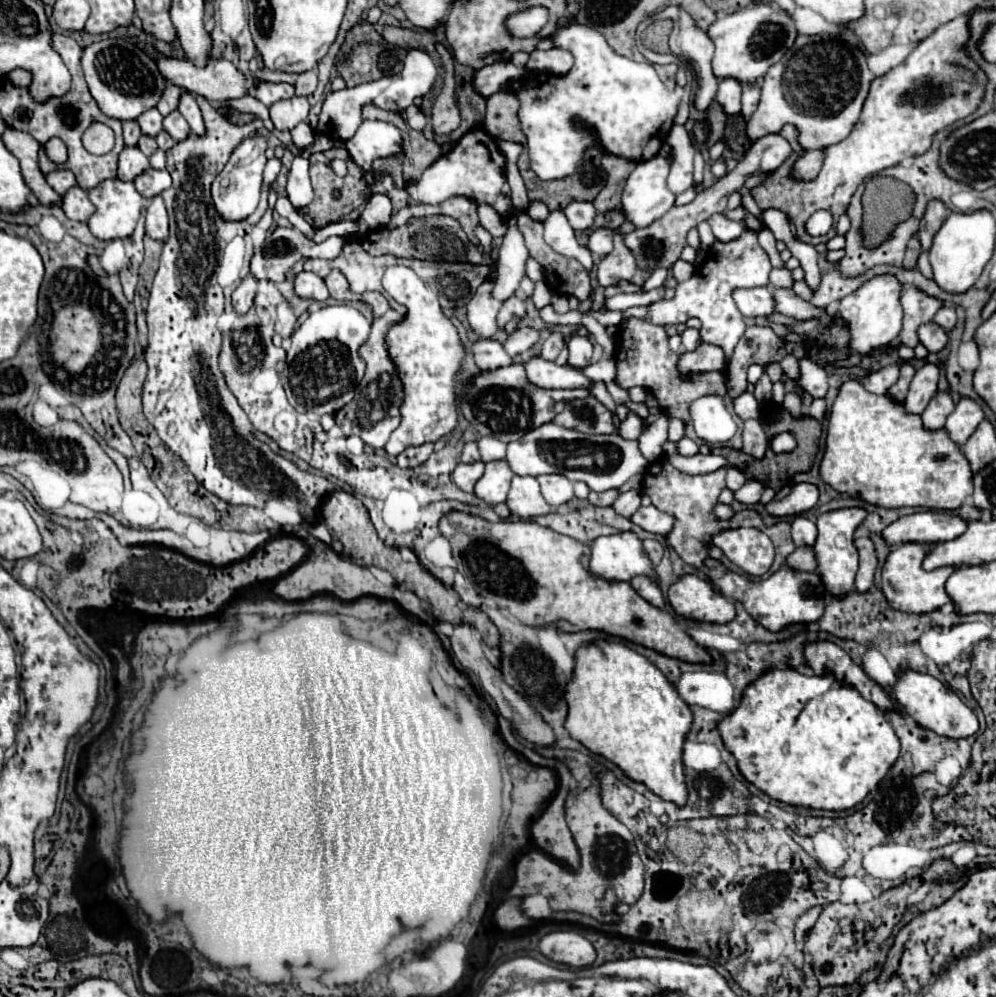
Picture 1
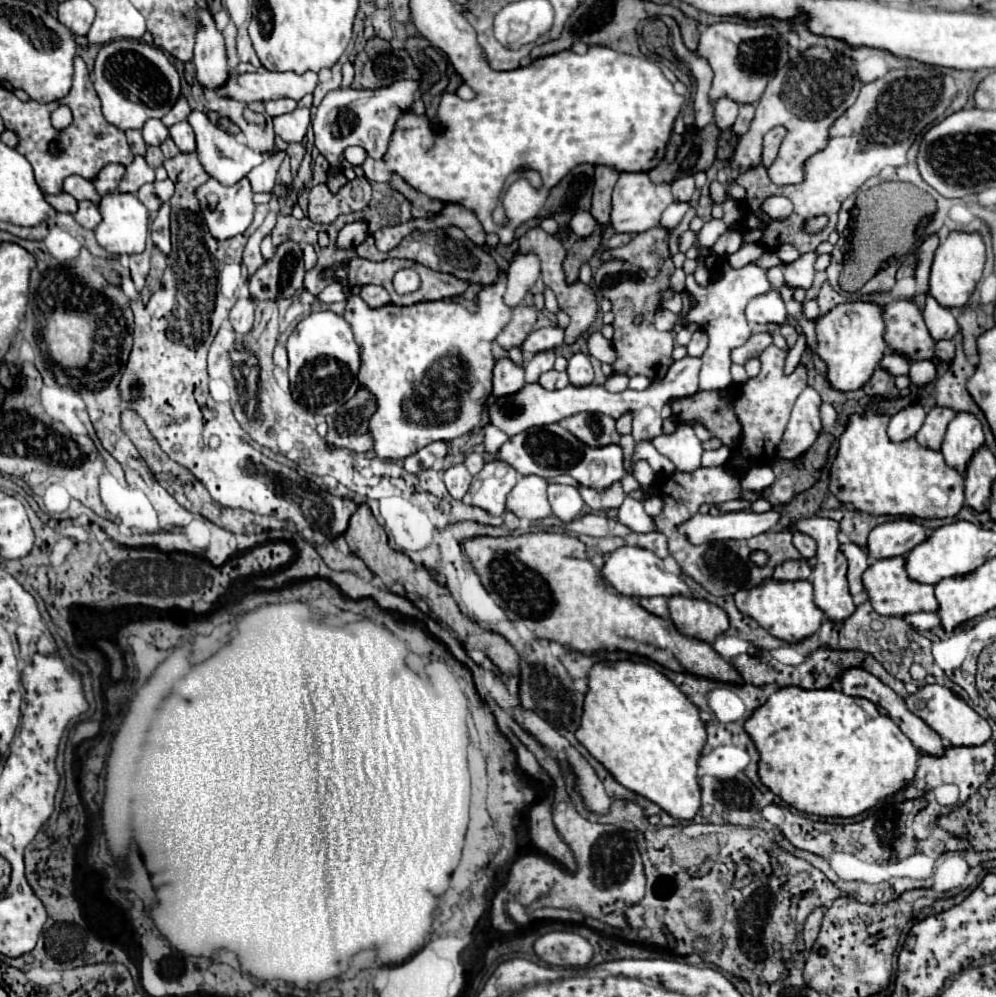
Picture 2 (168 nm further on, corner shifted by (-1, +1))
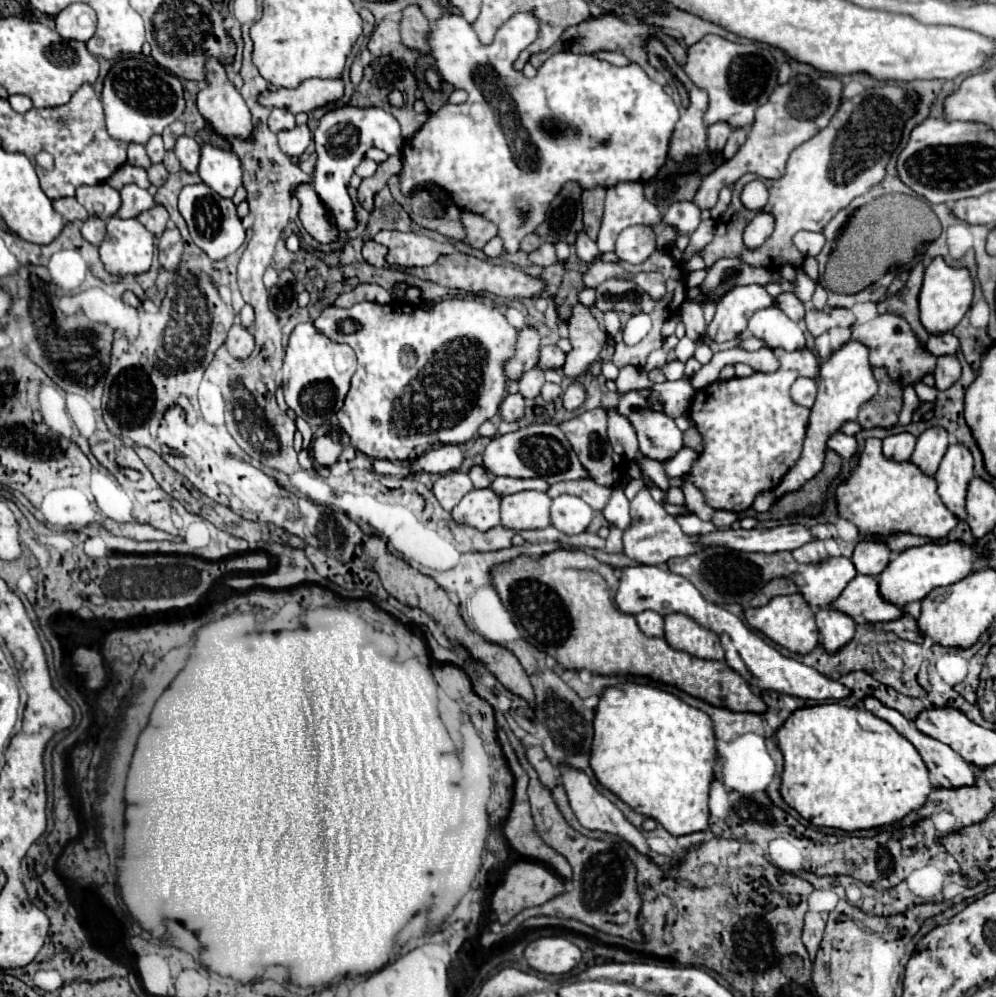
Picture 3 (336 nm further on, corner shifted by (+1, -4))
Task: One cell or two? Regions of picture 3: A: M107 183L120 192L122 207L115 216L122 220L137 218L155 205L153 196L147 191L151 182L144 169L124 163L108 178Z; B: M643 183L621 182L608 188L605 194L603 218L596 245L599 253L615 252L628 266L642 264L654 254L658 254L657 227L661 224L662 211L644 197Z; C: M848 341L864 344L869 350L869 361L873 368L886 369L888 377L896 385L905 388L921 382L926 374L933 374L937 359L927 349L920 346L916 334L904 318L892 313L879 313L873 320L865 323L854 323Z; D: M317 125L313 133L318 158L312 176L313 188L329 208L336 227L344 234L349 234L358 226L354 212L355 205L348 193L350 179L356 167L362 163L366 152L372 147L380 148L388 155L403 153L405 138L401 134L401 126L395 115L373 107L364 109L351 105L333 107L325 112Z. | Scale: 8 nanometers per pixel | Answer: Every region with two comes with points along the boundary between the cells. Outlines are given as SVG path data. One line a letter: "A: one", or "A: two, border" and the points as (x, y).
A: two, border (146, 189), (135, 183), (126, 183), (119, 191)
B: two, border (656, 227), (654, 225), (642, 224), (630, 225), (616, 238), (614, 244), (615, 251)
C: one
D: one

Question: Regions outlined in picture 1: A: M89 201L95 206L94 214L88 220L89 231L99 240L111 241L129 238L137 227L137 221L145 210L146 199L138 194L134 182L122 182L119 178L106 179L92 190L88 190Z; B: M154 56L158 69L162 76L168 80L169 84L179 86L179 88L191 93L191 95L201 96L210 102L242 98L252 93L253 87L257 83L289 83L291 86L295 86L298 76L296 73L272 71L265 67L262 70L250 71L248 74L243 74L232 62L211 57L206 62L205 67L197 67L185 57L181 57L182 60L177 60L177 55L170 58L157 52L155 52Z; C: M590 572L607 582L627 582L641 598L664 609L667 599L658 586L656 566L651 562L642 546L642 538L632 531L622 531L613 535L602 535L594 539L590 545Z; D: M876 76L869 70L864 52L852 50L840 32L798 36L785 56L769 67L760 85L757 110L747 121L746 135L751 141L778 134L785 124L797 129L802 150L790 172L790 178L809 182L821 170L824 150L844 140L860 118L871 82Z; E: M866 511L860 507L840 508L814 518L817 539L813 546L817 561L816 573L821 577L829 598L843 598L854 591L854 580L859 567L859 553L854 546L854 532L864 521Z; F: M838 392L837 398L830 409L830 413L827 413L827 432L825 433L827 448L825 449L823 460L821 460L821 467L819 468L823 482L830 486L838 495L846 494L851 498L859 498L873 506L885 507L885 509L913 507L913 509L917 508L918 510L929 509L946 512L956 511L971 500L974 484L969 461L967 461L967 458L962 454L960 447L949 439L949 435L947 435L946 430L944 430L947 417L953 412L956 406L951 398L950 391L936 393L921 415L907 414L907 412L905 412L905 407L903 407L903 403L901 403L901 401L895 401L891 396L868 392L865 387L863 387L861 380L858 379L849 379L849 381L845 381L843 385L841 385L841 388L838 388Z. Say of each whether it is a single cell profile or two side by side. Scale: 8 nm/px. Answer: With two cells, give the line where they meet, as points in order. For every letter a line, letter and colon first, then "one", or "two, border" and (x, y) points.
A: one
B: one
C: two, border (630, 582), (636, 575), (646, 575), (656, 582)
D: one
E: one
F: two, border (921, 415), (921, 424), (926, 429), (943, 429)

